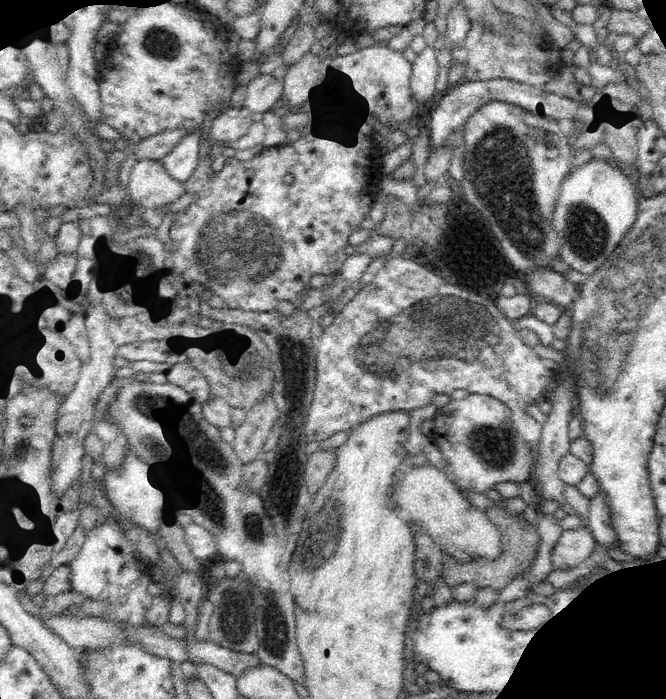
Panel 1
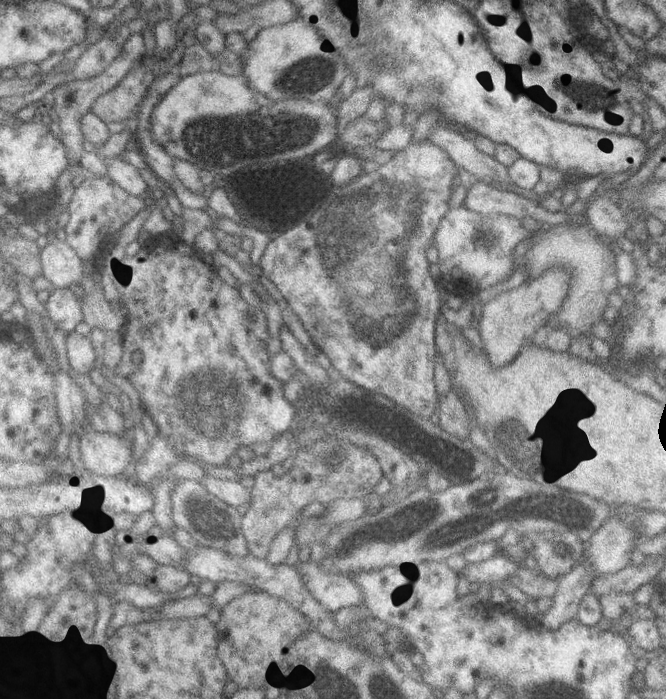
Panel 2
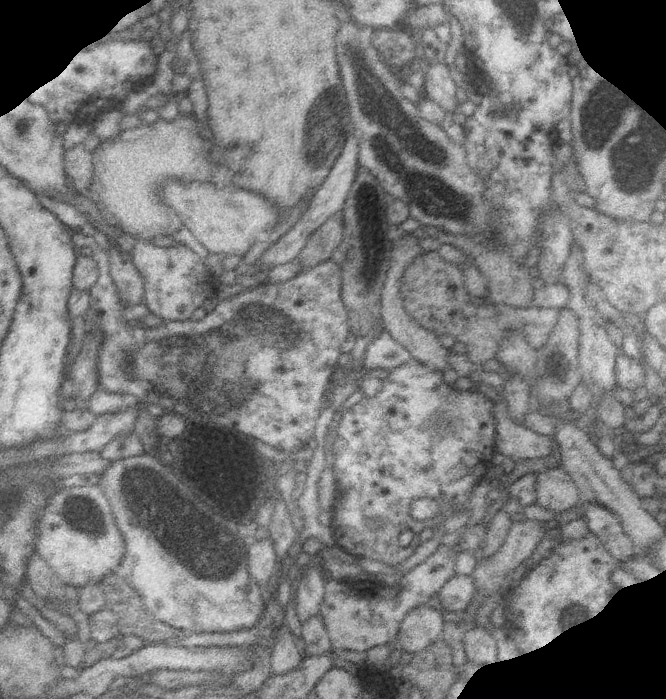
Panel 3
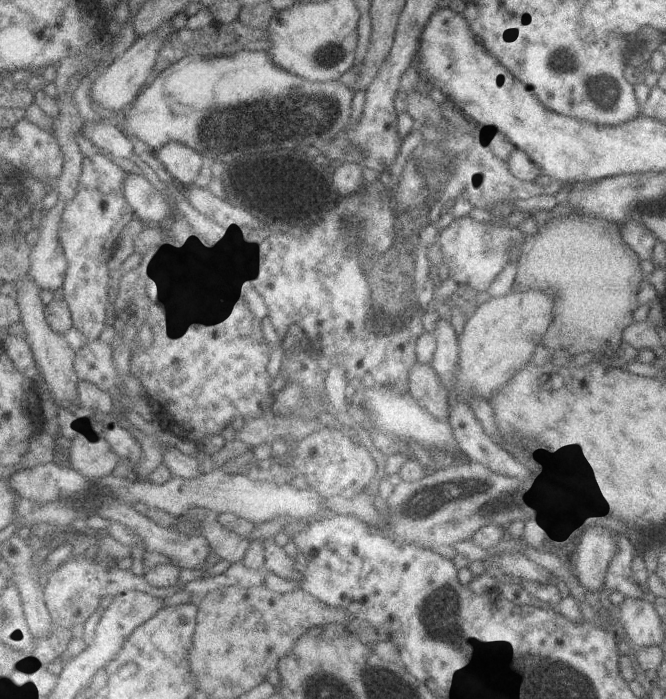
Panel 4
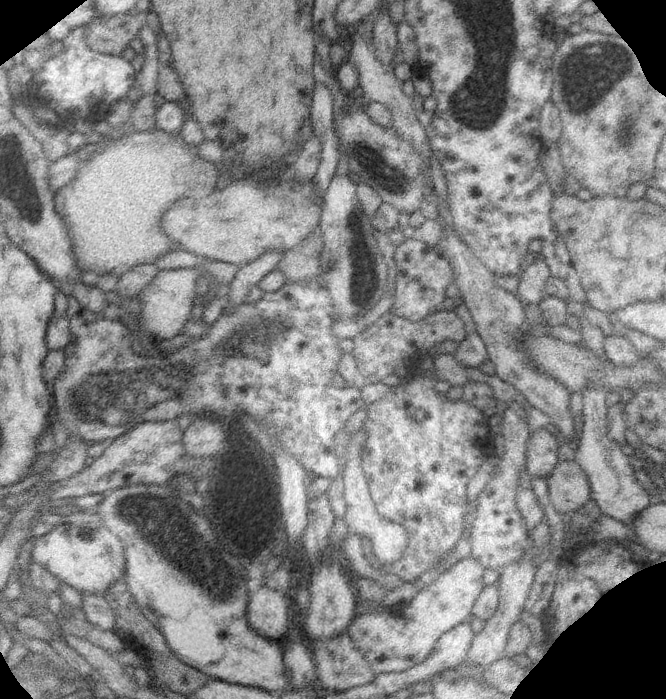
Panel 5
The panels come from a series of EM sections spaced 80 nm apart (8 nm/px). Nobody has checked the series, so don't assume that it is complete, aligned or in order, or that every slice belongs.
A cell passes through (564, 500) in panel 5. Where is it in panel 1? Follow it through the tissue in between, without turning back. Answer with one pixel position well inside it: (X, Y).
(151, 187)

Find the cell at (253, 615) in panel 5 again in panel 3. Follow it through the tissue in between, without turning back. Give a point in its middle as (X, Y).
(262, 560)

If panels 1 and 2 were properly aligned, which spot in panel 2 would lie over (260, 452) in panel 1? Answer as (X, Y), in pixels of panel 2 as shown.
(425, 476)

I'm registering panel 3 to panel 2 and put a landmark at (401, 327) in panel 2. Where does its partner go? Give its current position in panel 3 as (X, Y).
(277, 317)

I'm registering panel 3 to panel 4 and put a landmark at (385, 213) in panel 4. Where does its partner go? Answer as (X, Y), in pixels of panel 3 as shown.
(185, 374)

